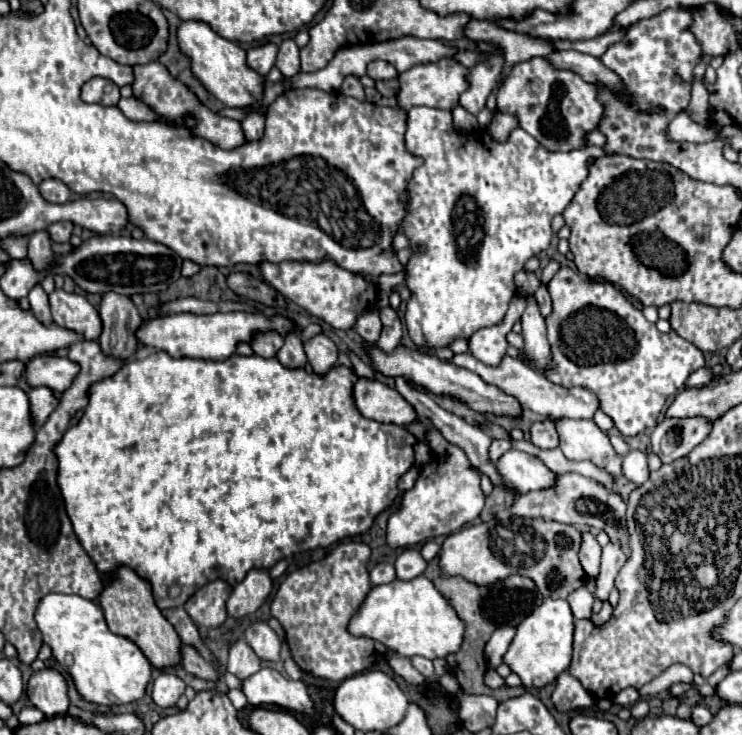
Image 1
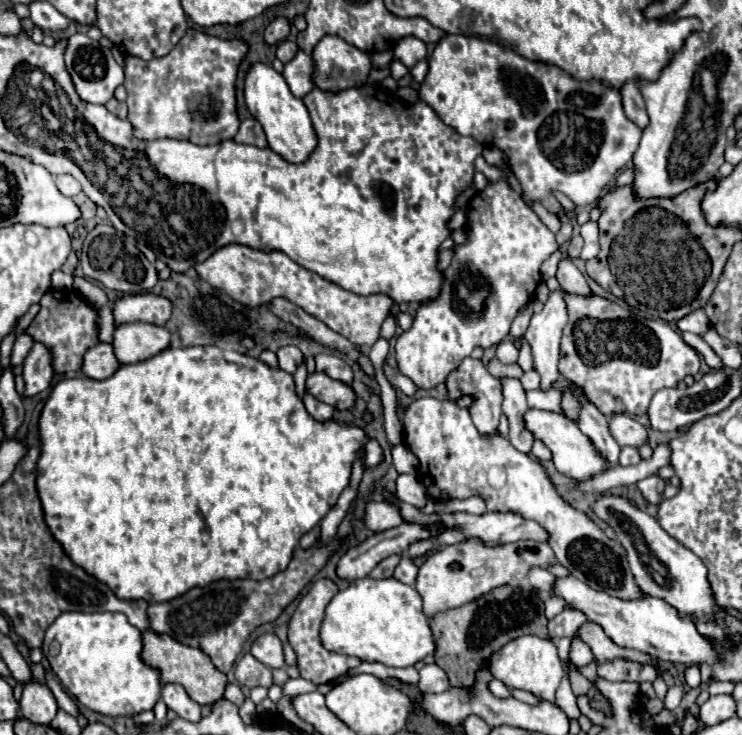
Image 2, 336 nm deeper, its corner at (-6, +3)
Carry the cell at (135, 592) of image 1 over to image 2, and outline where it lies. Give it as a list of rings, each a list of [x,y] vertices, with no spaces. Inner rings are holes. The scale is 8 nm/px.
[[[144,631],[144,651],[142,651],[142,659],[160,669],[162,673],[162,683],[178,683],[186,689],[186,693],[198,703],[198,705],[214,705],[216,701],[224,699],[224,687],[228,683],[226,675],[220,673],[210,657],[206,653],[202,653],[200,649],[194,649],[194,647],[186,647],[178,641],[174,641],[172,637],[168,635],[156,635],[152,631]]]

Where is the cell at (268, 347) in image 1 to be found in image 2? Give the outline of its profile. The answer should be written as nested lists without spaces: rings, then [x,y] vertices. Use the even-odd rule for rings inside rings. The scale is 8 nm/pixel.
[[[288,345],[288,347],[280,347],[278,349],[278,361],[280,361],[280,369],[286,371],[286,373],[294,373],[296,367],[304,361],[302,357],[302,351],[294,345]]]

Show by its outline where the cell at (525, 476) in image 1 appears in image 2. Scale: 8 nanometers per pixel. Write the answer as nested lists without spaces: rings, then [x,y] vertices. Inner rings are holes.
[[[466,357],[446,379],[448,399],[452,399],[452,401],[456,401],[460,397],[472,397],[474,399],[474,403],[468,407],[468,413],[470,413],[476,429],[480,433],[484,433],[484,435],[494,435],[498,431],[498,419],[502,415],[502,409],[500,409],[500,401],[502,401],[500,389],[502,389],[500,379],[492,377],[486,371],[484,363],[478,361],[478,359],[472,359],[472,357]]]

